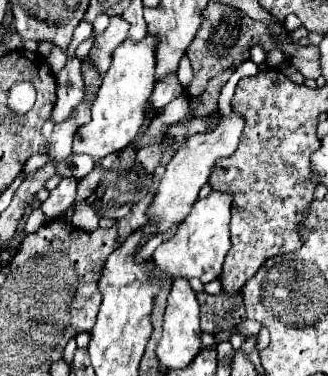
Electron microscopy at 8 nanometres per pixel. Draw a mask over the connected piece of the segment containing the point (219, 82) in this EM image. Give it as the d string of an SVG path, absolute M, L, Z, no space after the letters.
M234 70L222 72L222 76L216 76L214 80L210 80L210 84L206 86L206 90L198 98L190 98L190 112L194 112L194 116L204 118L204 116L208 116L210 112L214 112L218 108L216 106L218 94L220 94L222 86L226 84L226 80L232 76L232 72Z

